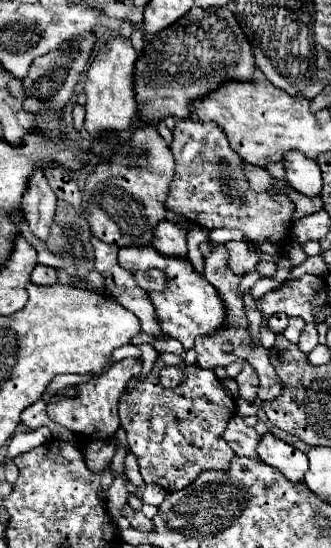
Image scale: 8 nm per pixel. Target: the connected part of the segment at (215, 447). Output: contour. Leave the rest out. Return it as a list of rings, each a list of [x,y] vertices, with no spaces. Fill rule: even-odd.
[[[160,354],[152,372],[144,376],[136,388],[124,390],[118,414],[120,426],[126,430],[128,448],[138,458],[146,484],[158,484],[166,490],[182,490],[194,482],[202,470],[226,470],[236,456],[222,438],[228,420],[236,414],[234,398],[224,390],[212,370],[202,370],[196,364],[186,366],[182,356]],[[164,366],[184,368],[184,384],[172,390],[162,388],[158,372]]]

